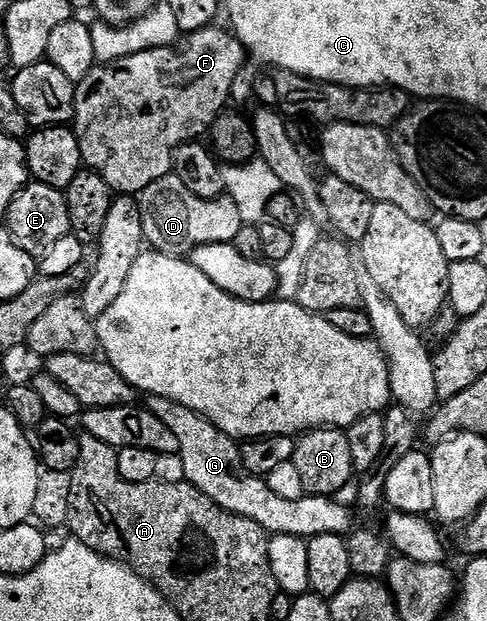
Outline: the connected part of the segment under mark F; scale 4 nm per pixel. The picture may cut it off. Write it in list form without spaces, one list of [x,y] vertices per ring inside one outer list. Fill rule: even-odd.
[[[220,26],[193,31],[179,45],[101,63],[76,84],[74,130],[84,158],[83,166],[99,173],[117,196],[139,196],[141,191],[154,185],[154,181],[162,181],[162,177],[173,174],[178,148],[207,136],[220,112],[225,110],[230,99],[230,85],[241,74],[243,67],[240,66],[246,60],[246,52],[235,34],[227,26]]]

